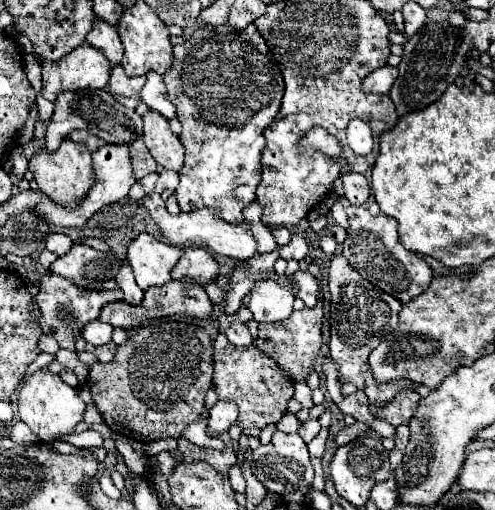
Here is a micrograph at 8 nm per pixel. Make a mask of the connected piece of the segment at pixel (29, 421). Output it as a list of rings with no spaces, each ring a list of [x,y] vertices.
[[[40,369],[32,377],[28,377],[28,381],[24,383],[20,397],[18,397],[20,421],[24,421],[42,443],[60,441],[60,437],[74,433],[74,427],[82,421],[84,409],[86,409],[86,405],[78,397],[76,389],[66,385],[60,379],[60,375],[48,373],[44,369]]]

